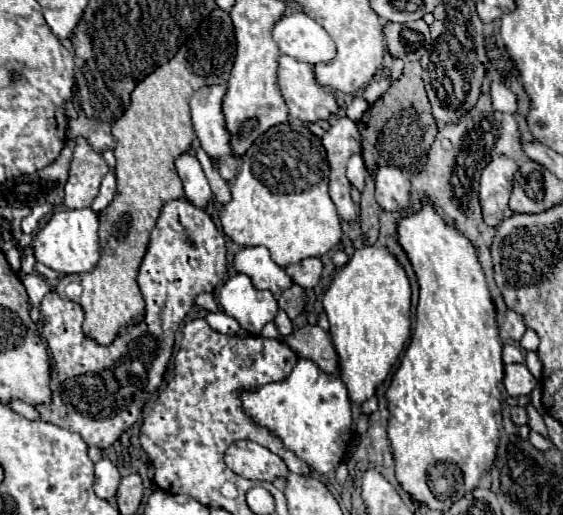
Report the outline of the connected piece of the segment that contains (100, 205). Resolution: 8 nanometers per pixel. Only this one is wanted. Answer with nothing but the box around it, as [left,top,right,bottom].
[93,170,117,212]

